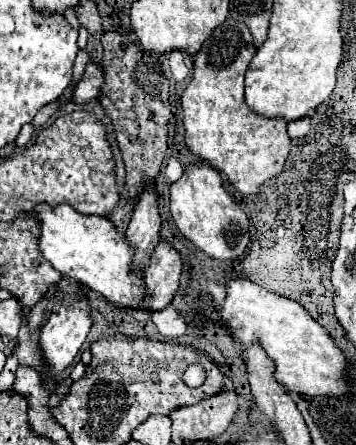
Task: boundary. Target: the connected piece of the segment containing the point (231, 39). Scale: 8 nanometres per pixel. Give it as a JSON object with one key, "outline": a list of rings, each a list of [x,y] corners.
{"outline":[[[227,18],[197,52],[193,78],[181,98],[185,144],[195,156],[225,172],[235,190],[245,196],[255,194],[261,184],[283,170],[291,146],[285,118],[259,116],[245,104],[243,76],[255,52],[249,28],[235,18]]]}

